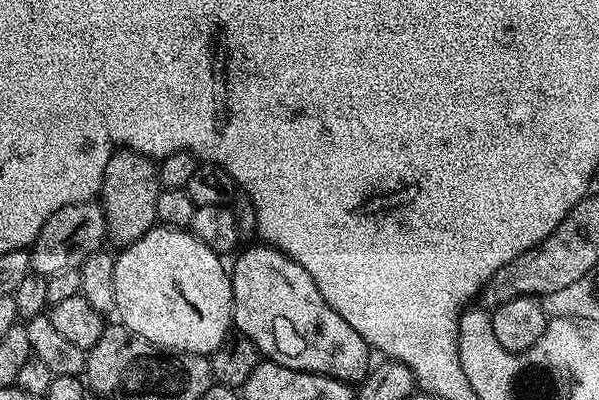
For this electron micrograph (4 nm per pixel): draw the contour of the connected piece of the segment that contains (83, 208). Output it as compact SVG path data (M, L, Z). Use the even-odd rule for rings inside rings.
M94 200L76 202L72 206L64 206L56 210L44 222L40 234L30 245L30 271L35 276L47 278L60 274L63 270L79 268L92 254L103 251L107 243L106 219L101 203Z

